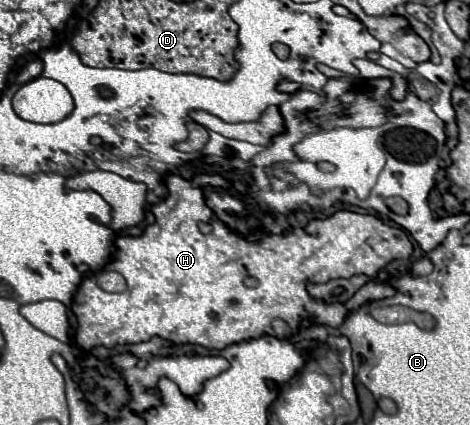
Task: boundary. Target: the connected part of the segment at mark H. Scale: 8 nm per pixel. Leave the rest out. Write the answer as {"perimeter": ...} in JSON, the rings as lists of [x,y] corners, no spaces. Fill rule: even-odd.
{"perimeter":[[[169,174],[165,176],[167,184],[167,198],[151,208],[155,222],[147,226],[139,236],[119,234],[115,244],[119,252],[115,254],[115,260],[107,264],[107,270],[119,272],[127,280],[127,290],[119,294],[109,294],[101,288],[95,288],[91,284],[91,278],[85,278],[79,292],[73,300],[73,312],[77,316],[79,328],[75,334],[75,340],[83,348],[93,346],[107,346],[113,348],[117,344],[129,344],[129,342],[147,342],[153,336],[161,336],[165,340],[171,340],[175,344],[197,344],[203,348],[223,350],[229,344],[237,344],[249,338],[259,338],[263,334],[271,334],[271,320],[283,318],[293,330],[299,330],[309,324],[309,316],[317,315],[317,324],[339,328],[343,324],[343,316],[349,311],[356,310],[371,301],[388,298],[395,294],[396,290],[391,283],[382,285],[377,280],[379,270],[395,260],[395,258],[409,258],[413,254],[413,244],[407,236],[407,232],[395,232],[391,226],[387,226],[383,220],[379,220],[373,214],[359,214],[351,210],[339,210],[323,220],[313,218],[303,228],[291,228],[283,234],[263,234],[261,230],[253,230],[249,236],[239,236],[235,230],[225,226],[215,212],[205,204],[203,188],[221,188],[231,190],[233,184],[223,178],[221,174],[195,174],[191,180],[185,180],[183,176]],[[199,224],[211,224],[213,230],[209,234],[203,234],[199,230]],[[364,274],[372,278],[362,287],[361,294],[357,296],[357,304],[332,304],[332,309],[327,309],[324,304],[313,299],[307,294],[307,286],[315,282],[329,282],[335,278],[351,278],[351,276]],[[245,278],[255,278],[257,286],[245,286]]]}

